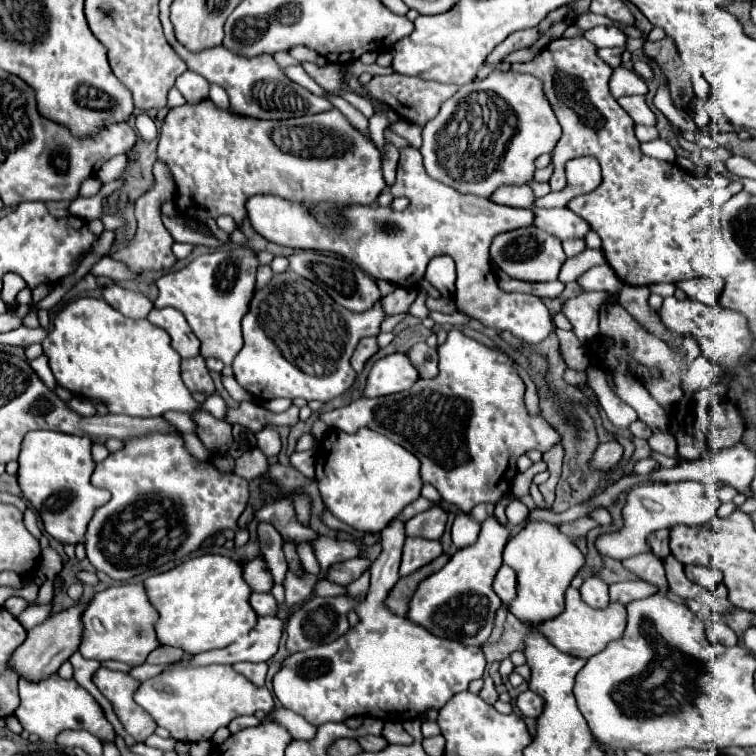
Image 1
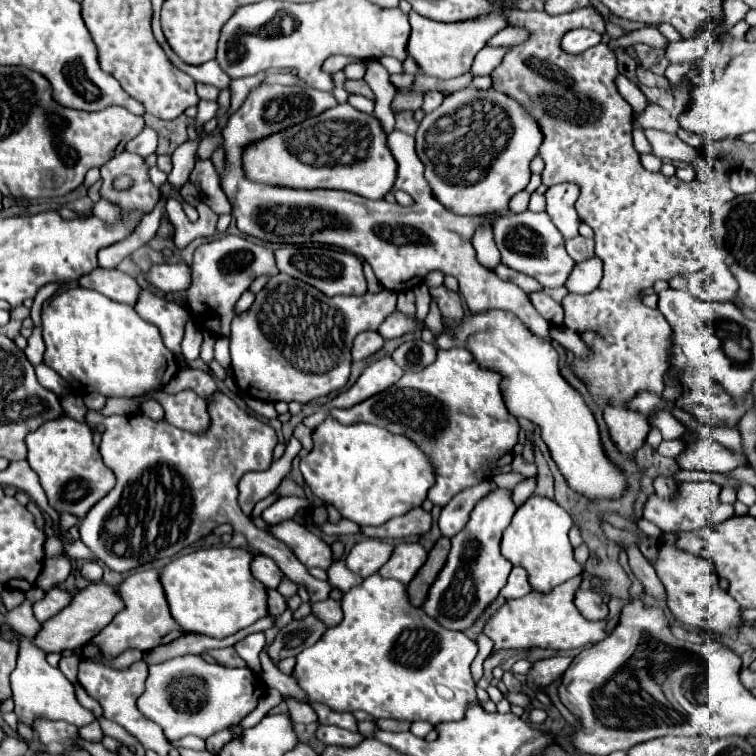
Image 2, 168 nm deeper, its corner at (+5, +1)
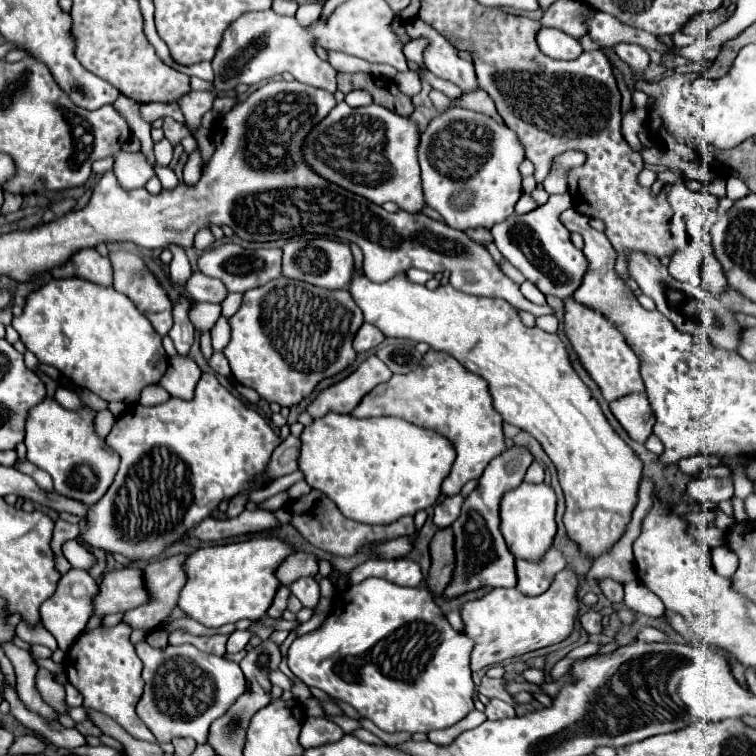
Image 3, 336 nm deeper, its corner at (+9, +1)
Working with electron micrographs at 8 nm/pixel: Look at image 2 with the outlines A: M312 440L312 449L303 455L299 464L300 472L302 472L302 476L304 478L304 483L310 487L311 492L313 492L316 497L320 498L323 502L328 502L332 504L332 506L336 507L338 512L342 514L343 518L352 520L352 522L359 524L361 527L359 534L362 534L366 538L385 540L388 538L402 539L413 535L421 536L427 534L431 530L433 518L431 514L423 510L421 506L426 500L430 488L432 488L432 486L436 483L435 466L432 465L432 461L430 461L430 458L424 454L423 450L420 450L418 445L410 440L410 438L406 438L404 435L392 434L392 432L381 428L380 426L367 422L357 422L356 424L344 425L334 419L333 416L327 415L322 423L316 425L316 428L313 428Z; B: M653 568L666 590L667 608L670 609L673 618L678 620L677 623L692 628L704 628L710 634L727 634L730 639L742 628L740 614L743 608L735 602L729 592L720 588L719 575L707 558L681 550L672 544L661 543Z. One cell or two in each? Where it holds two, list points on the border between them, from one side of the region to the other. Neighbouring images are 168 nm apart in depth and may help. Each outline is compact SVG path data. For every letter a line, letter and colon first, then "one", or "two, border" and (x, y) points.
A: two, border (420, 507), (414, 507), (406, 513), (392, 517), (380, 525), (360, 526)
B: one

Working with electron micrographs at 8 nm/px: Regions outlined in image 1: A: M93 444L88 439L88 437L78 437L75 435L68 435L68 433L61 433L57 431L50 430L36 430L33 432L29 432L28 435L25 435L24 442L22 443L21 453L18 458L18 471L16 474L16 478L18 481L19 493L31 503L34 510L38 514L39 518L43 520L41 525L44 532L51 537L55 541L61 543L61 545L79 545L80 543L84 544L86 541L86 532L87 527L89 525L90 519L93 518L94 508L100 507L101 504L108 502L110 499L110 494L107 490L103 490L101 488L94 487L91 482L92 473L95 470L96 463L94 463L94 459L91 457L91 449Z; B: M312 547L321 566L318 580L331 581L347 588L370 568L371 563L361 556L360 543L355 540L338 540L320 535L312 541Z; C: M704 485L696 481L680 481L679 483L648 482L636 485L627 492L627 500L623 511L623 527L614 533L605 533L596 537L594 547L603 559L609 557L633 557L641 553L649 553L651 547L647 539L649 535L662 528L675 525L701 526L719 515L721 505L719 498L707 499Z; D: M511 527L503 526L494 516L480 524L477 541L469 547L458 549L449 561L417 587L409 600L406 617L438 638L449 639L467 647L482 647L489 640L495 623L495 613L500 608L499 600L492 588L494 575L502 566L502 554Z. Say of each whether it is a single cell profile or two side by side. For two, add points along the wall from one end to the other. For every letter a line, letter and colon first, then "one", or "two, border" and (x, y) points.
A: one
B: two, border (361, 557), (335, 562), (327, 569), (325, 573), (326, 579)
C: one
D: one

